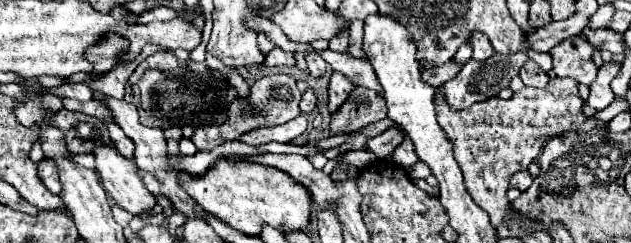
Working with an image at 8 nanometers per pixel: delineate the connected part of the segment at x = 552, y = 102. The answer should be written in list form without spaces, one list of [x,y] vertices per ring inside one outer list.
[[[554,76],[546,88],[522,88],[520,92],[514,92],[510,100],[488,98],[460,112],[450,110],[444,98],[436,94],[438,122],[452,142],[456,162],[464,174],[464,184],[474,202],[488,212],[492,226],[504,224],[510,216],[510,202],[506,198],[508,180],[512,174],[526,170],[550,138],[570,130],[588,132],[605,124],[582,112],[584,100],[580,98],[576,84],[578,82],[572,78]]]

